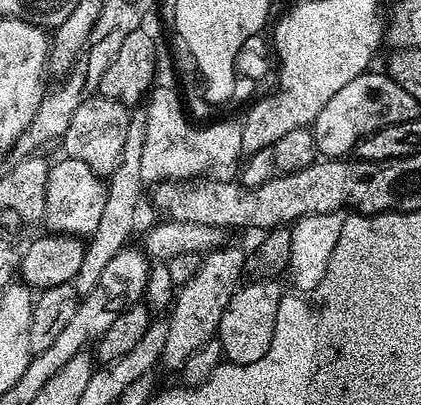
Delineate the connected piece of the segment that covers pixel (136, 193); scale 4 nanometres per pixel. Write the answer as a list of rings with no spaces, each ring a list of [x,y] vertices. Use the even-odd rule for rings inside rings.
[[[138,107],[130,114],[128,123],[128,135],[124,135],[124,151],[120,151],[120,159],[116,167],[110,172],[106,181],[106,198],[104,199],[104,211],[100,215],[100,224],[96,231],[90,234],[86,241],[84,260],[80,263],[80,271],[76,271],[72,284],[76,287],[79,298],[88,295],[96,283],[100,283],[100,271],[108,267],[112,255],[116,255],[121,249],[127,248],[130,232],[138,221],[138,204],[142,201],[142,188],[144,182],[140,175],[140,158],[144,151],[144,131],[146,130],[145,108]]]

